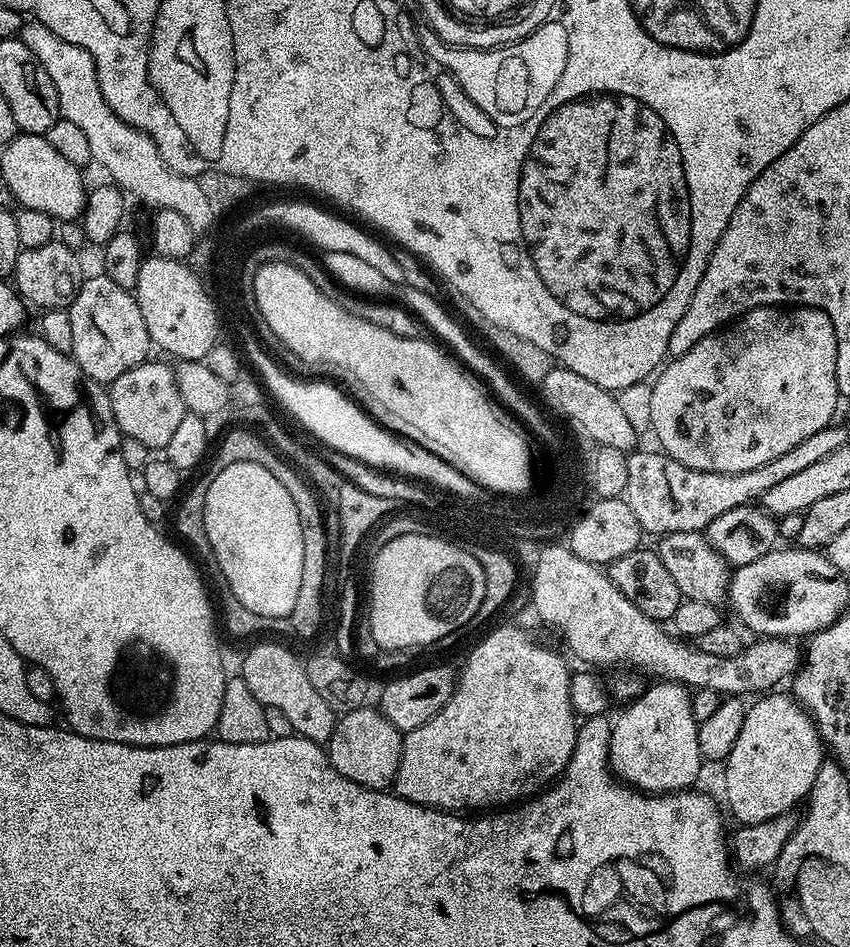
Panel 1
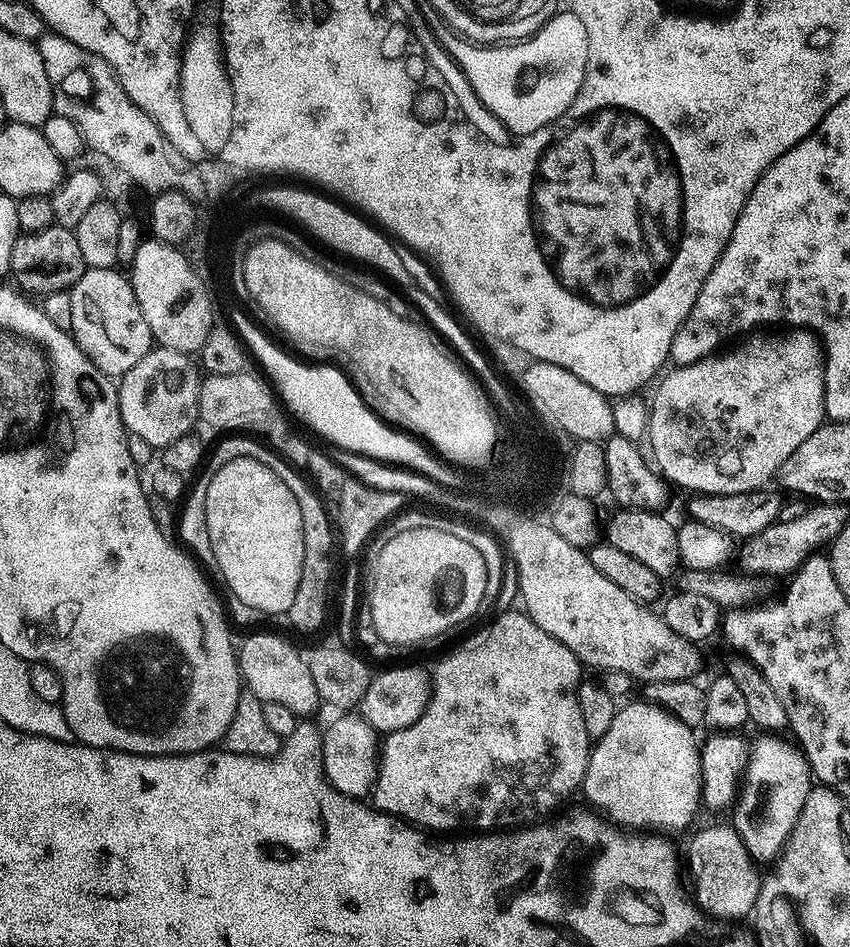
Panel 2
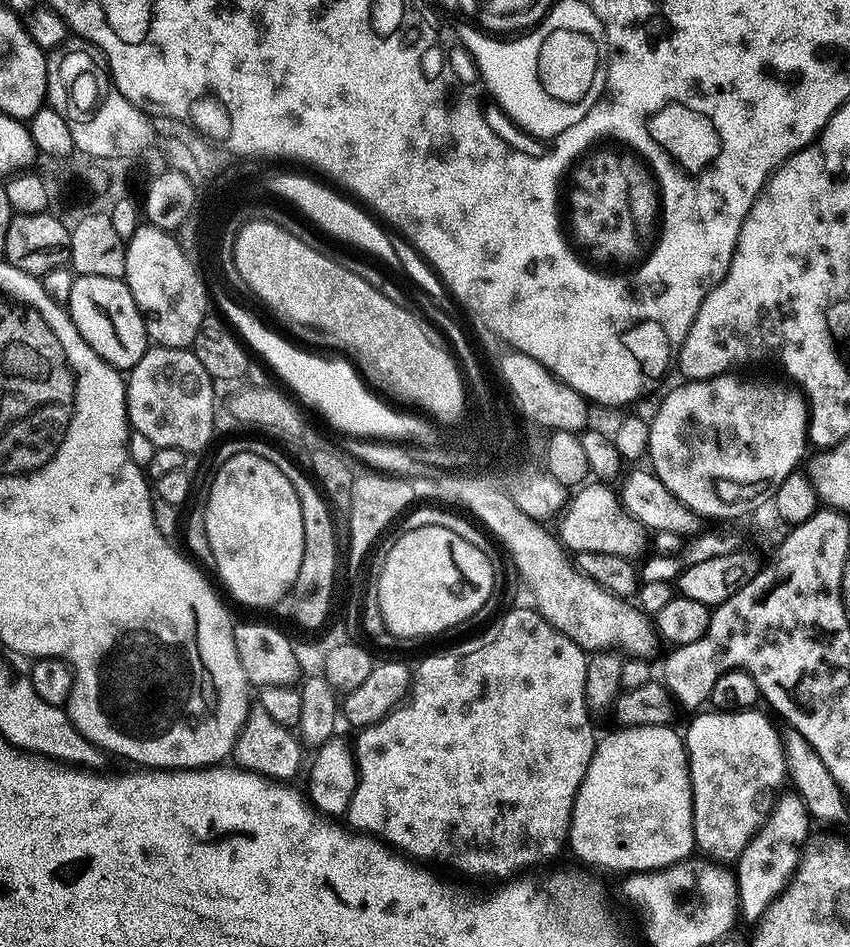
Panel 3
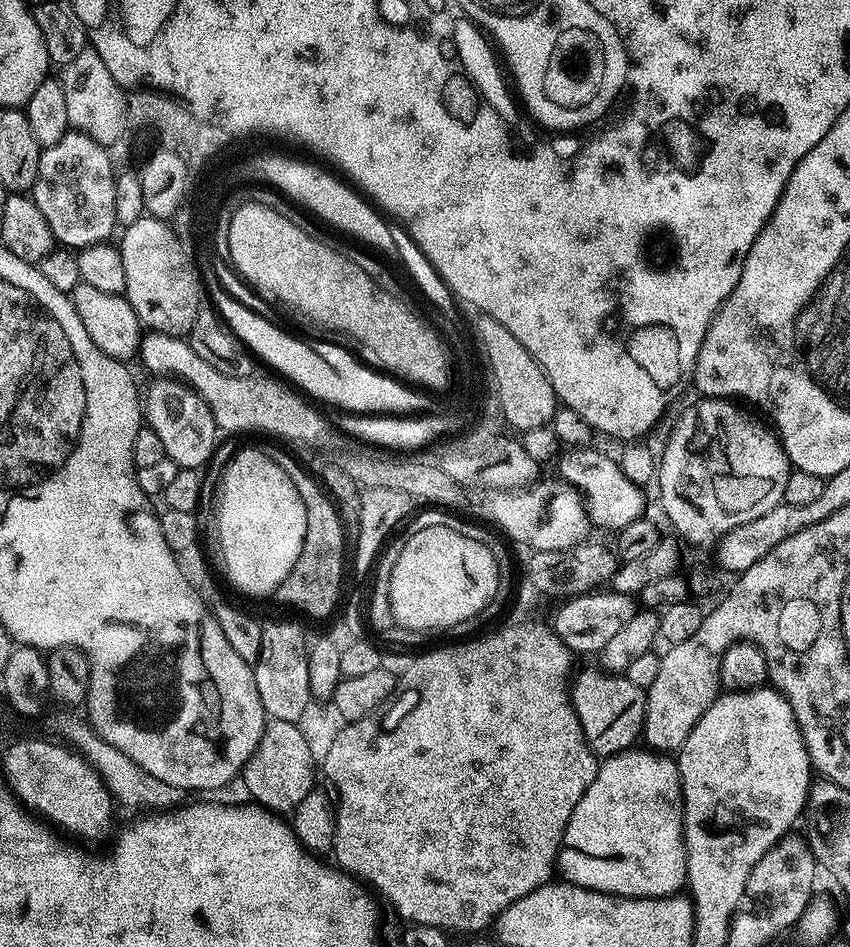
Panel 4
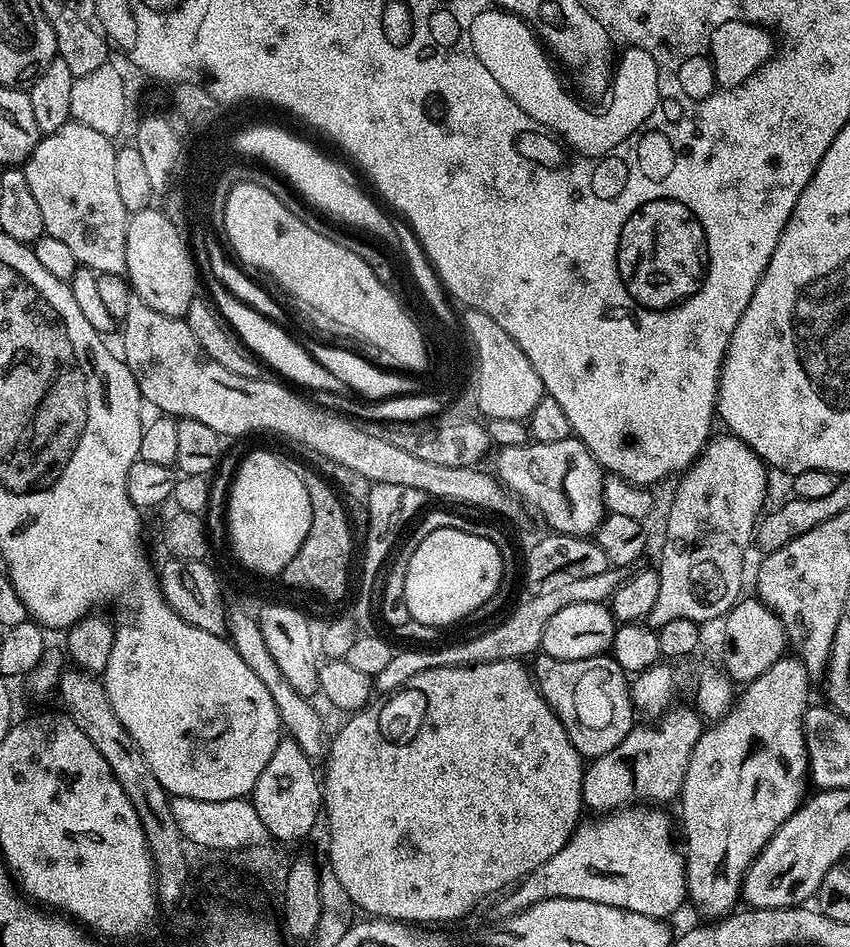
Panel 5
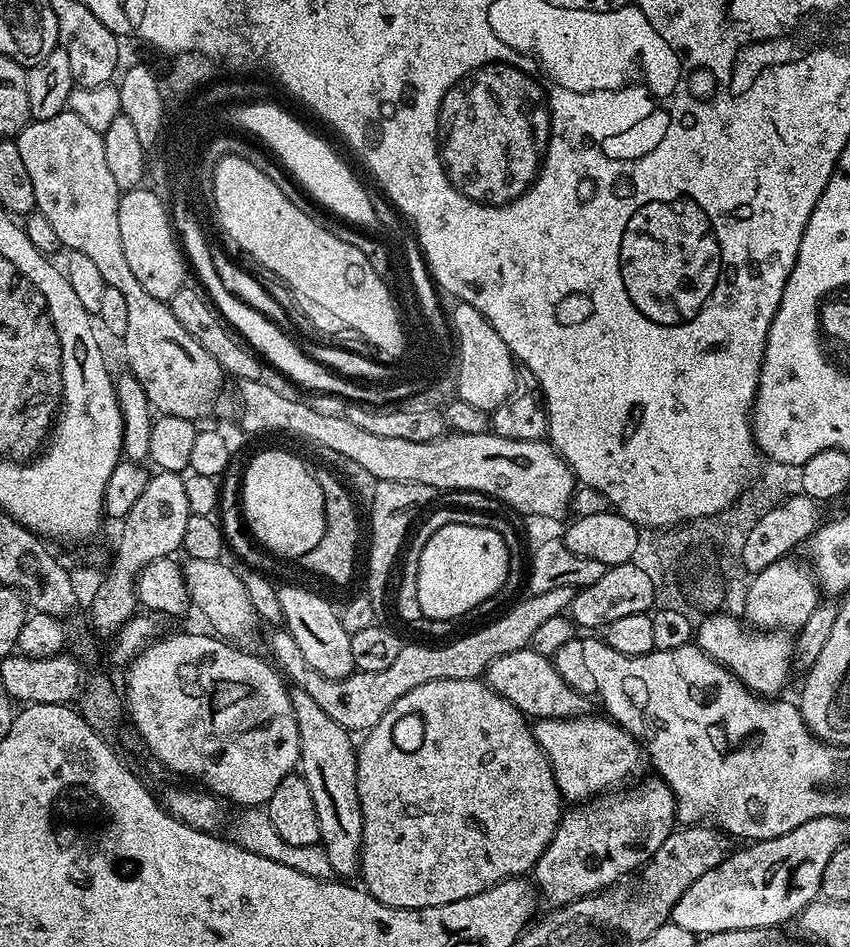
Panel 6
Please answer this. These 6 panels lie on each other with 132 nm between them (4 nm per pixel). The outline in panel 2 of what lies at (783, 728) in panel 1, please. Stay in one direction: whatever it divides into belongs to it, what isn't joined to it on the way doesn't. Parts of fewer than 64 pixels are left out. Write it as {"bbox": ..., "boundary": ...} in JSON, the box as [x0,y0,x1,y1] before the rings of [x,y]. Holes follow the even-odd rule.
{"bbox":[735,734,810,862],"boundary":[[[764,734],[759,738],[761,740],[751,747],[750,763],[746,769],[742,787],[738,792],[738,804],[744,807],[744,812],[738,813],[737,821],[735,820],[740,836],[748,848],[748,853],[756,862],[768,859],[771,861],[787,844],[788,837],[791,836],[800,818],[800,811],[806,802],[810,787],[810,769],[803,755],[796,753],[795,756],[779,741],[781,739],[777,735]]]}

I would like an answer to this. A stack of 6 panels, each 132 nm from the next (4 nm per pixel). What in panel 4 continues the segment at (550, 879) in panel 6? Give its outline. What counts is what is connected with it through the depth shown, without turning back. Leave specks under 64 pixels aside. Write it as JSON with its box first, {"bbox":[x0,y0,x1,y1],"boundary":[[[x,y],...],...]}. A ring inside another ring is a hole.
{"bbox":[642,650,721,754],"boundary":[[[710,650],[706,652],[706,656],[702,658],[694,658],[696,662],[684,664],[684,668],[664,668],[658,666],[658,678],[654,678],[652,685],[646,690],[646,699],[644,702],[644,724],[642,727],[642,740],[645,740],[649,749],[655,750],[660,754],[675,753],[685,742],[690,734],[690,730],[694,730],[694,726],[702,718],[702,714],[708,707],[716,701],[718,689],[716,684],[721,683],[720,678],[720,655],[714,654],[710,656]]]}

